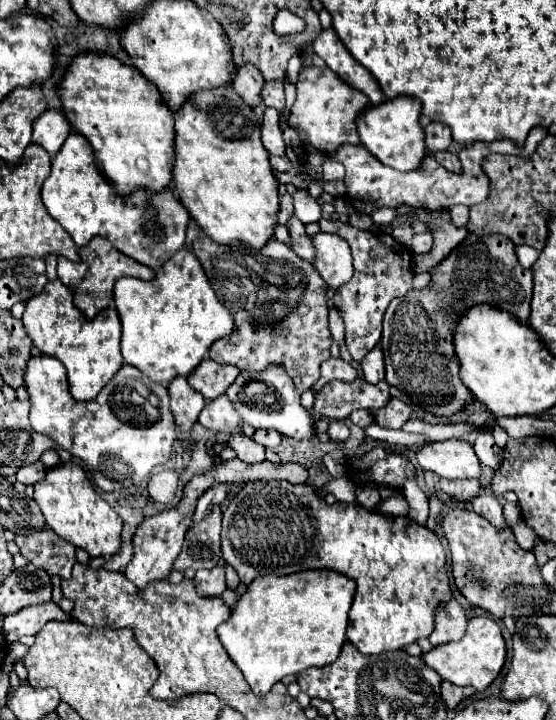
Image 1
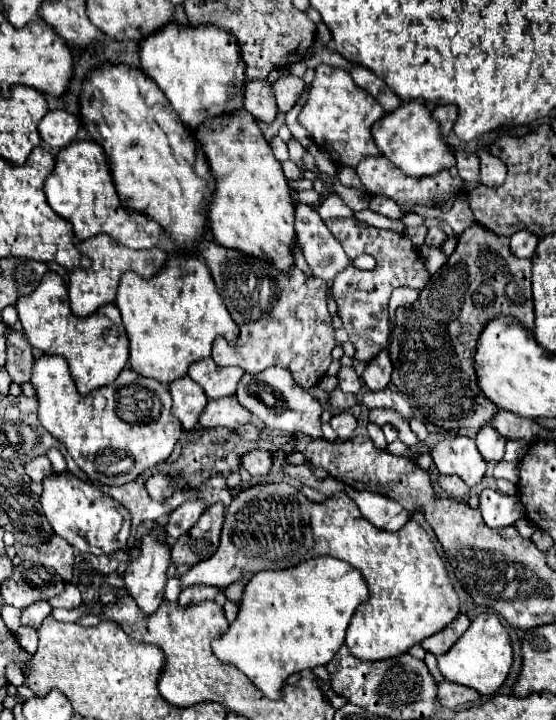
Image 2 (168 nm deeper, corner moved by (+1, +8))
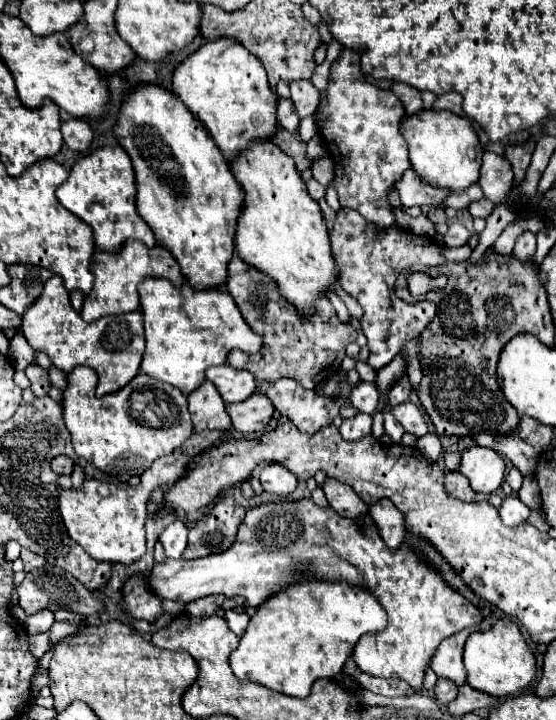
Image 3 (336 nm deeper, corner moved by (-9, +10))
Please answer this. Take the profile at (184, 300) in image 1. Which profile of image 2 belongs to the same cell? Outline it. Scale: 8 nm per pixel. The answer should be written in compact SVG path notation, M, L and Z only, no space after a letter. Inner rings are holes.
M172 251L166 267L152 279L144 279L136 273L124 273L116 295L116 305L120 307L122 321L130 339L130 367L138 375L156 379L166 385L182 379L192 363L210 357L216 337L224 337L228 341L238 339L238 325L232 321L228 309L224 307L224 301L212 283L206 263L194 255L180 255L180 251Z

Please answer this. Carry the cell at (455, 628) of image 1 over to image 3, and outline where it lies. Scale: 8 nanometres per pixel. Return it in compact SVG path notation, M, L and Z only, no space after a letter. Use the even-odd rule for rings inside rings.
M483 620L480 625L474 625L470 629L462 629L460 633L454 633L448 639L444 639L438 645L438 649L432 657L432 669L436 671L436 675L438 677L448 677L456 685L462 685L464 679L466 679L466 669L464 669L464 663L462 663L464 643L466 643L470 633L478 630L486 631L491 626L492 624L489 621Z

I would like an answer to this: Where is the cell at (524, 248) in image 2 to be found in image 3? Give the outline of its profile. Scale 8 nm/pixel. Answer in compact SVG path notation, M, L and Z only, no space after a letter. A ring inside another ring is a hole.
M526 231L524 235L518 237L516 247L514 247L514 255L520 261L532 261L536 253L536 235L532 231Z

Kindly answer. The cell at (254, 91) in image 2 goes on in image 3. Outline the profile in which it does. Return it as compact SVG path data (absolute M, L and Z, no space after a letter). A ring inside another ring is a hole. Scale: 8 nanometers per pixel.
M278 97L278 103L276 103L276 117L278 117L278 125L282 125L286 131L294 133L298 129L298 115L294 113L294 105L290 99L282 99Z

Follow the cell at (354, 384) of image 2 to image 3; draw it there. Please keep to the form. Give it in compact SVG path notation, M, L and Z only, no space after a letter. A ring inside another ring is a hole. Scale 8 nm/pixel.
M360 381L360 383L352 389L352 395L350 395L350 403L352 403L358 411L368 413L368 415L372 415L372 413L376 411L378 399L380 399L380 395L378 395L376 385L374 385L374 383L364 383L364 381Z

